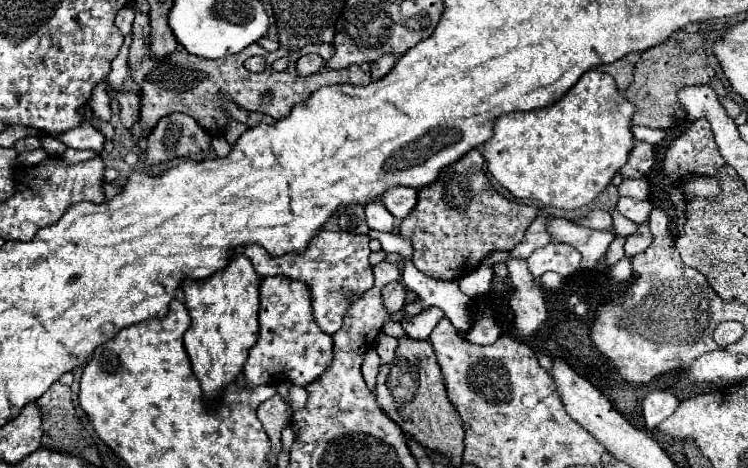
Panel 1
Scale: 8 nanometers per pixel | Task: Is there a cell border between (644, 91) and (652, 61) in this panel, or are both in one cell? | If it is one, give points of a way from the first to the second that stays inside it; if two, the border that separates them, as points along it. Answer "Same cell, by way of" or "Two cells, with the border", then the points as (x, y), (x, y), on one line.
Same cell, by way of (652, 76)

